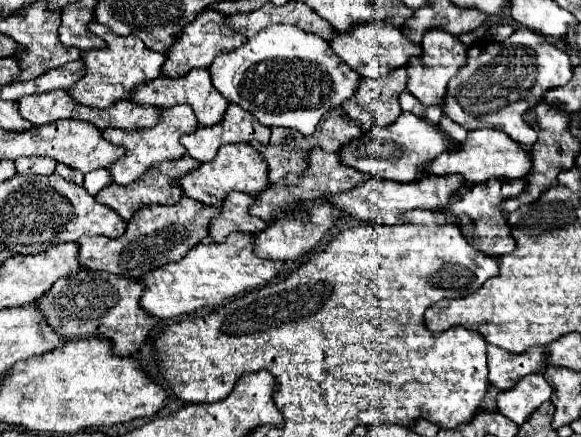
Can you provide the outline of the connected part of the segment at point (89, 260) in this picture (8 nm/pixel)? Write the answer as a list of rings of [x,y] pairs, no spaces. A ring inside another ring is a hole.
[[[186,196],[174,206],[150,206],[140,208],[128,222],[122,238],[108,240],[106,236],[92,236],[78,240],[78,262],[88,270],[106,270],[110,274],[126,276],[126,278],[142,278],[166,262],[176,262],[186,256],[190,248],[198,242],[208,240],[210,220],[220,210],[216,206],[198,204]]]

